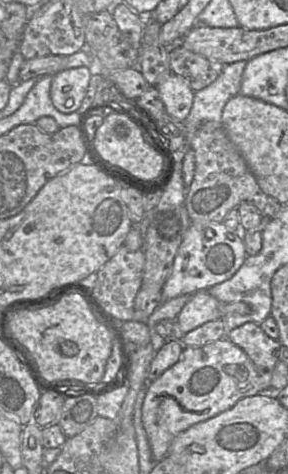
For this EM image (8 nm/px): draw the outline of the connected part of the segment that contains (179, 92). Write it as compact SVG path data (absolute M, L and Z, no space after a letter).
M173 73L155 87L159 91L166 113L184 121L191 111L195 93L186 80Z

